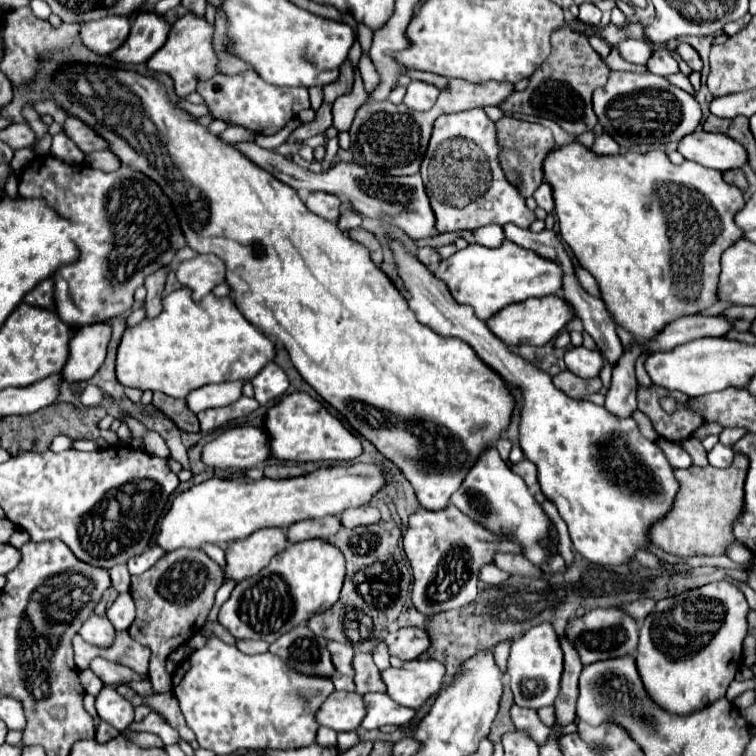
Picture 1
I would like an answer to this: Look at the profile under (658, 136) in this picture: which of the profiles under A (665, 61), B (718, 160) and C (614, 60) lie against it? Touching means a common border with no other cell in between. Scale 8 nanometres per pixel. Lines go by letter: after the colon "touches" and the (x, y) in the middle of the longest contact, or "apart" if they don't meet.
A: touches (656, 74)
B: touches (686, 134)
C: touches (629, 71)

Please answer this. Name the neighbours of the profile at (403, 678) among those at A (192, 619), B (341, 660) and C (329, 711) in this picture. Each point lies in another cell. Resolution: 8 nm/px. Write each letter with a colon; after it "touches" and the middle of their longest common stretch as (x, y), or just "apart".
A: apart
B: apart
C: apart

